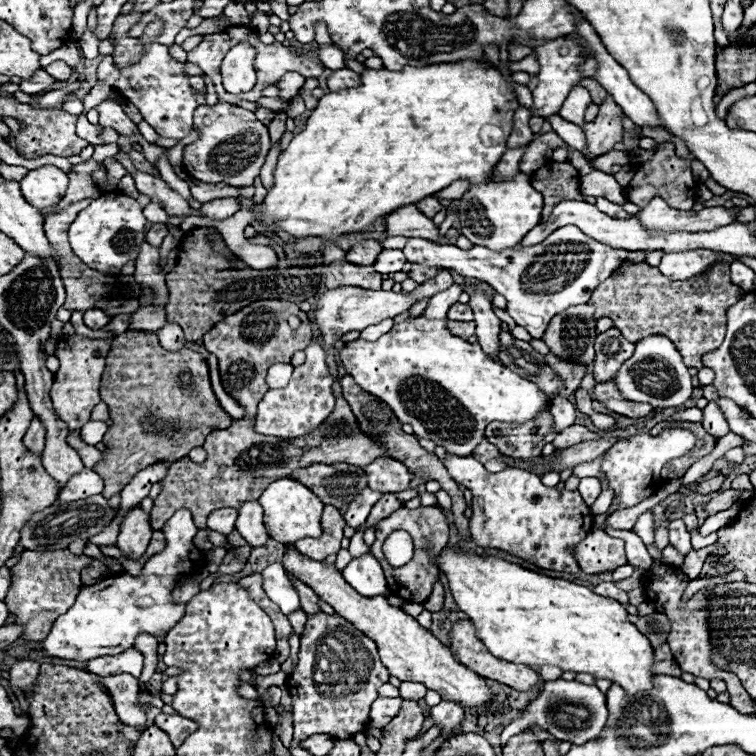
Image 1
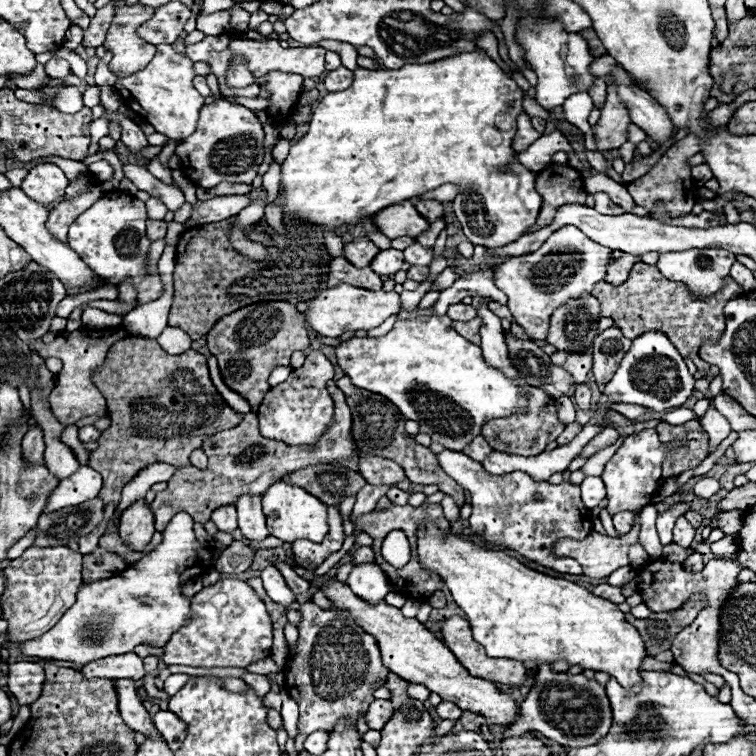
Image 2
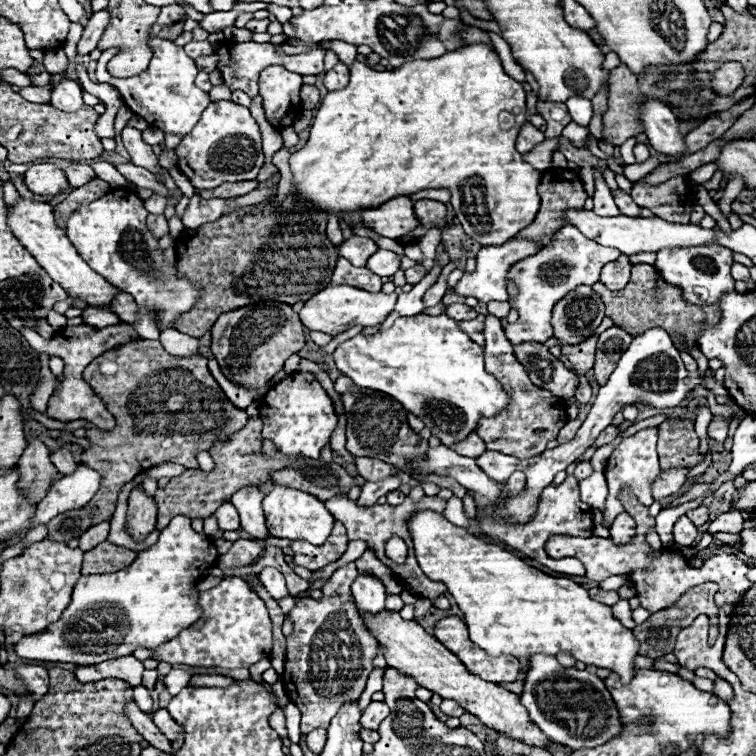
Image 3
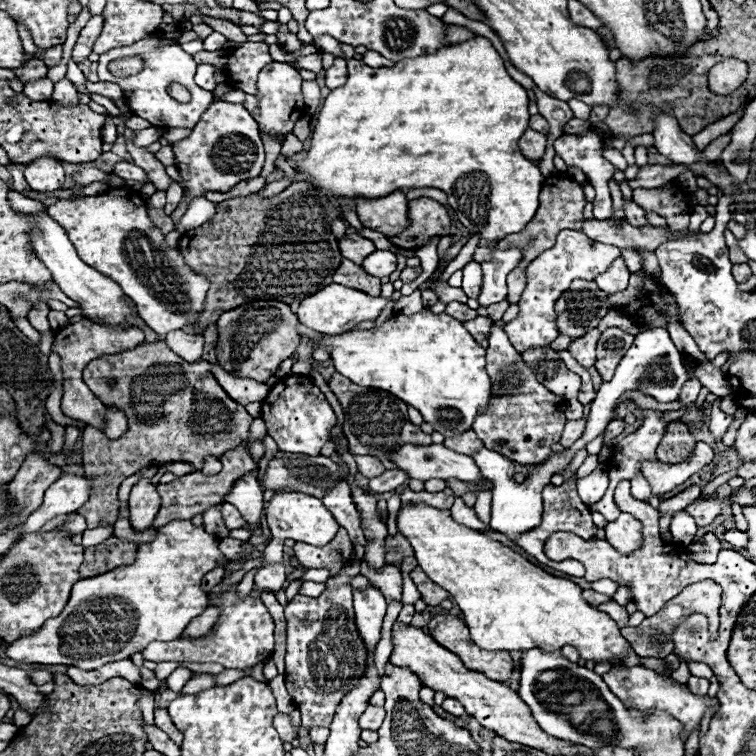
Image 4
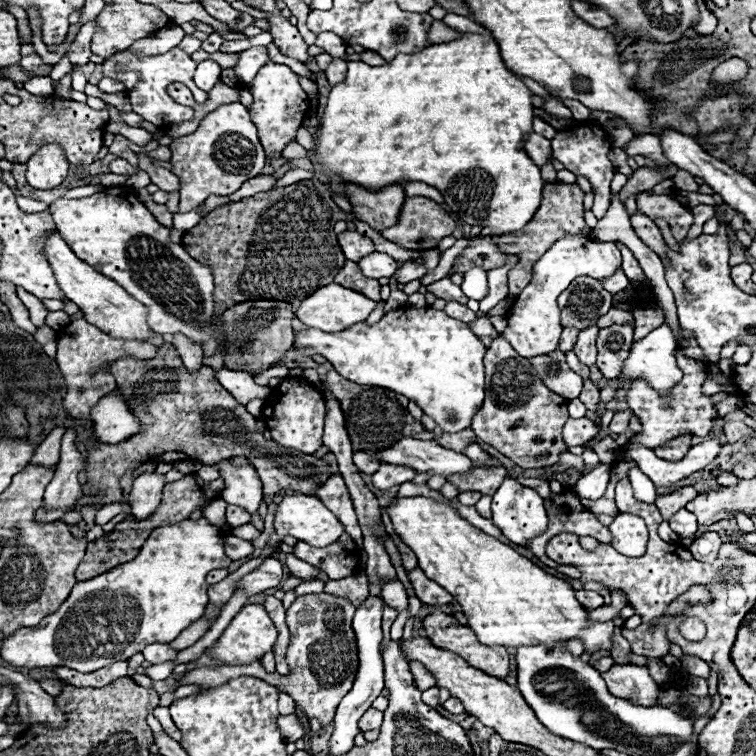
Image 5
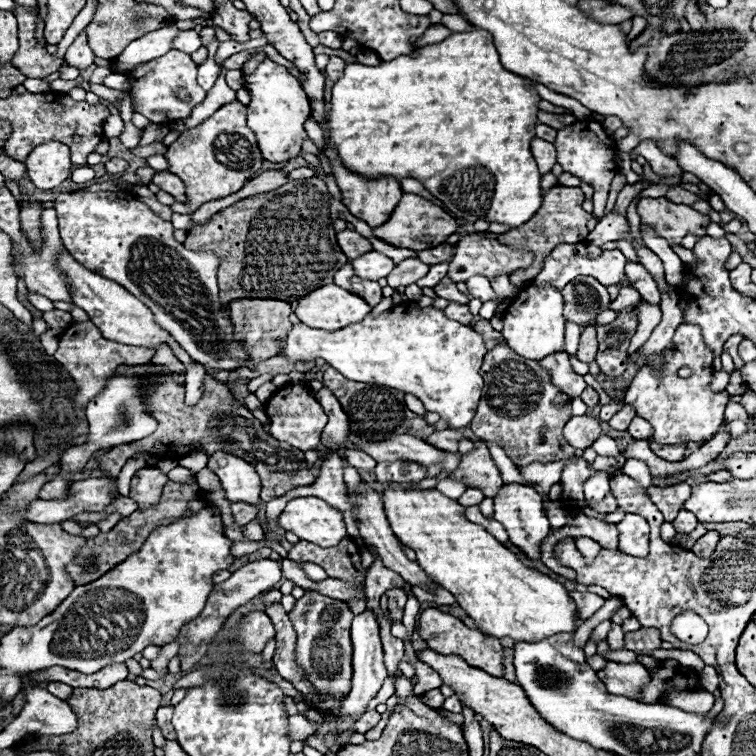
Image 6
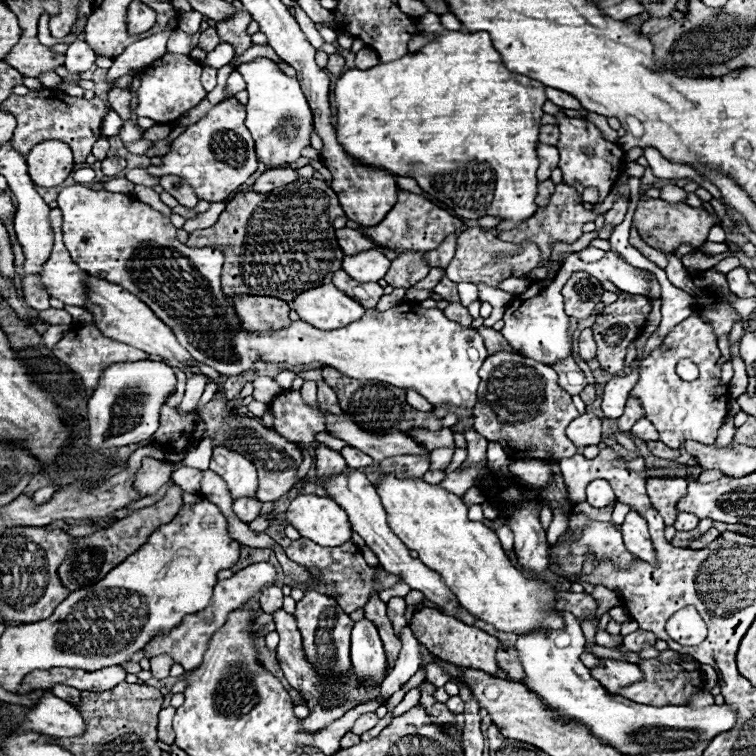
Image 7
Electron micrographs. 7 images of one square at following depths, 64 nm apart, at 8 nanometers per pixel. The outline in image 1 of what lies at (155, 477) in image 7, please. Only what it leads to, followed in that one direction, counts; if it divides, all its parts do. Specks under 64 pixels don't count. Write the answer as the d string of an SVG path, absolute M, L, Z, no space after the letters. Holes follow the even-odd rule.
M136 506L120 524L120 534L118 534L118 548L128 556L128 558L140 558L142 552L146 552L150 536L152 536L152 526L150 526L150 514L144 512L140 506Z

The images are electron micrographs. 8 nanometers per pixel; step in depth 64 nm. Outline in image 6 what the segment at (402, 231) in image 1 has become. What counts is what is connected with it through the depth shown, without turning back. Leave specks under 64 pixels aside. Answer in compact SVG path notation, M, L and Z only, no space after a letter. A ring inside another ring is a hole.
M330 142L324 148L324 156L330 162L332 174L336 178L338 188L340 188L340 194L342 194L342 202L348 208L348 212L352 216L364 220L370 228L376 228L376 226L384 224L390 218L390 214L394 212L394 208L400 202L400 198L402 198L402 190L400 190L398 180L396 178L388 178L388 176L384 176L382 180L362 180L362 176L354 176L354 172L346 172L346 168L342 168L342 162L338 160L338 152L334 152L334 146Z

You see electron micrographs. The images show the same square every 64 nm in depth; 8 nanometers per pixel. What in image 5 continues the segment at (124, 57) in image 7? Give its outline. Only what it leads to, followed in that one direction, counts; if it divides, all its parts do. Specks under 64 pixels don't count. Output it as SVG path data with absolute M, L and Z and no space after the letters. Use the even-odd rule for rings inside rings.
M170 26L170 28L160 28L154 34L148 34L144 40L136 40L128 52L140 54L140 56L158 56L166 54L168 50L176 48L178 42L184 38L184 30L180 26Z

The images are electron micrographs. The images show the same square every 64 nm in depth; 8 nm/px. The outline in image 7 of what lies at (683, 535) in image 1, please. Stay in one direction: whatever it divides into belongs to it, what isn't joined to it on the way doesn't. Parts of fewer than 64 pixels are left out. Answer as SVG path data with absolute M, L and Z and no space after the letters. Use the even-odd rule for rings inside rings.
M682 512L682 514L678 514L678 518L674 522L674 528L680 530L680 532L690 532L690 530L694 530L698 526L698 522L700 522L698 516L694 516L690 512Z

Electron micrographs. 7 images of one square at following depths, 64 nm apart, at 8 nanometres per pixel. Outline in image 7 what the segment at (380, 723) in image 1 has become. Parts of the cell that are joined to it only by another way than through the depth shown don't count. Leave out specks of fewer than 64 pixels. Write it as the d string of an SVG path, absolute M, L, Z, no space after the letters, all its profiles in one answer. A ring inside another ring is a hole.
M366 712L366 714L362 714L356 722L354 722L354 726L352 726L352 732L354 734L364 734L364 732L368 732L370 728L374 728L376 726L376 722L378 722L378 716L374 714L374 712Z

